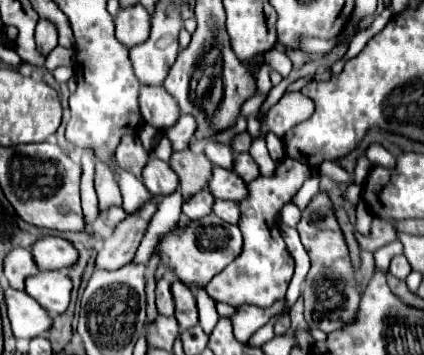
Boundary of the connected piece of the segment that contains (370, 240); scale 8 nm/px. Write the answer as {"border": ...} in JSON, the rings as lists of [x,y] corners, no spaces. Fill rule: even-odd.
{"border":[[[375,217],[375,219],[373,219],[373,225],[371,225],[371,233],[369,233],[369,235],[355,233],[355,239],[357,239],[361,251],[371,251],[371,253],[375,253],[379,247],[387,245],[389,241],[395,241],[395,239],[397,239],[397,231],[403,231],[401,223],[391,225],[389,221]]]}

